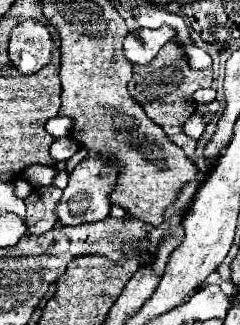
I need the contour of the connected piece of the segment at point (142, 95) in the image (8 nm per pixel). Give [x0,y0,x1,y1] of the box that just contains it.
[128,42,212,156]

